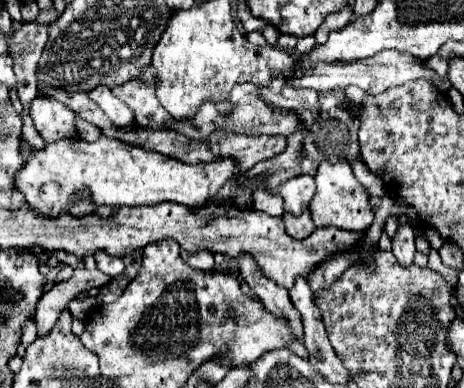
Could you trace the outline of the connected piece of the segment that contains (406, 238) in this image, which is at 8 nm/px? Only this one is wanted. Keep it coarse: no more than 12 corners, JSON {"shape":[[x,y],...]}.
{"shape":[[398,222],[392,236],[392,254],[404,268],[414,258],[414,230],[408,222]]}

